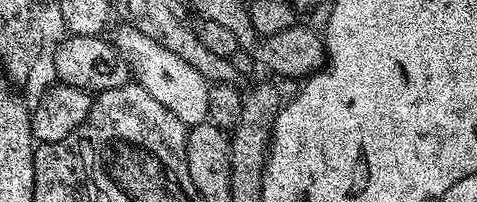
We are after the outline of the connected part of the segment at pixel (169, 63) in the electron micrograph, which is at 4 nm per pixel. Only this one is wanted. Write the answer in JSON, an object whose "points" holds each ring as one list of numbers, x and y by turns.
{"points":[[123,23,121,27,122,29,112,36,112,43,129,66,130,75,136,83,144,86,144,90,148,90,152,98,160,102,160,106,176,114,176,118,180,118,182,124,193,126,207,123,210,115,208,98,211,85,200,74,200,70,192,70,192,66,188,66,184,58,160,46,160,42,152,42,152,38,140,34,140,30,136,30,130,24]]}

